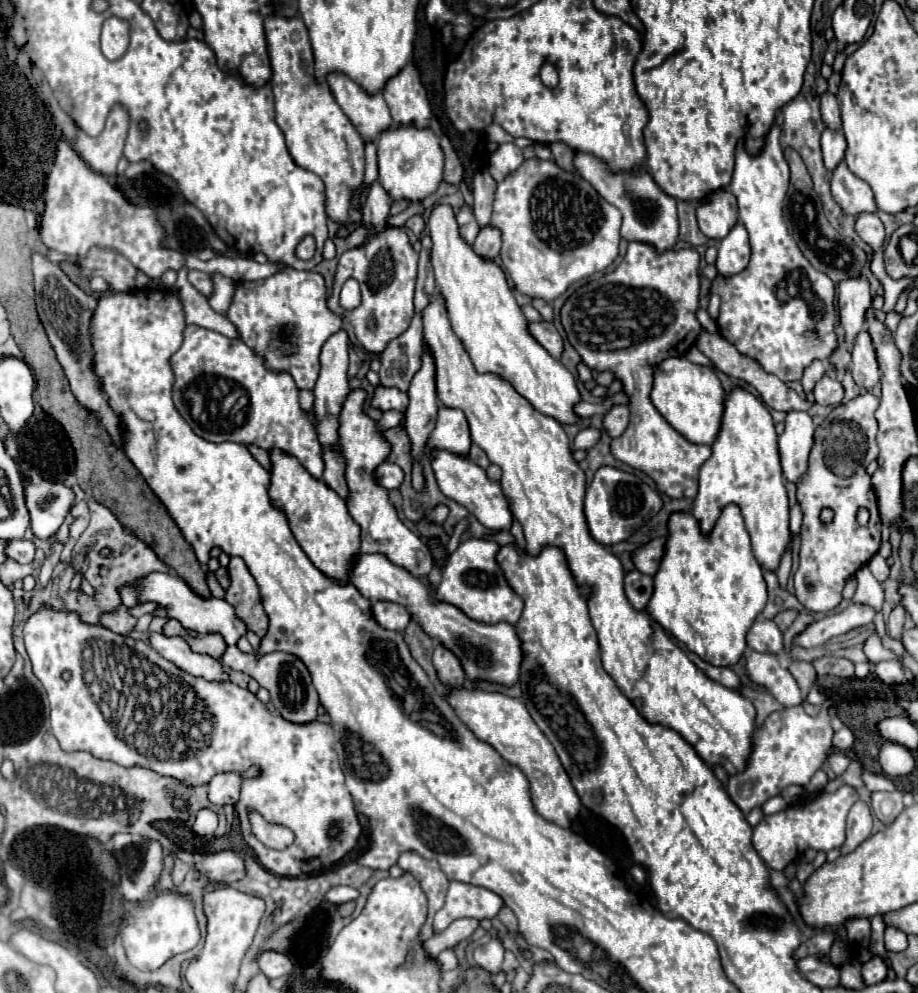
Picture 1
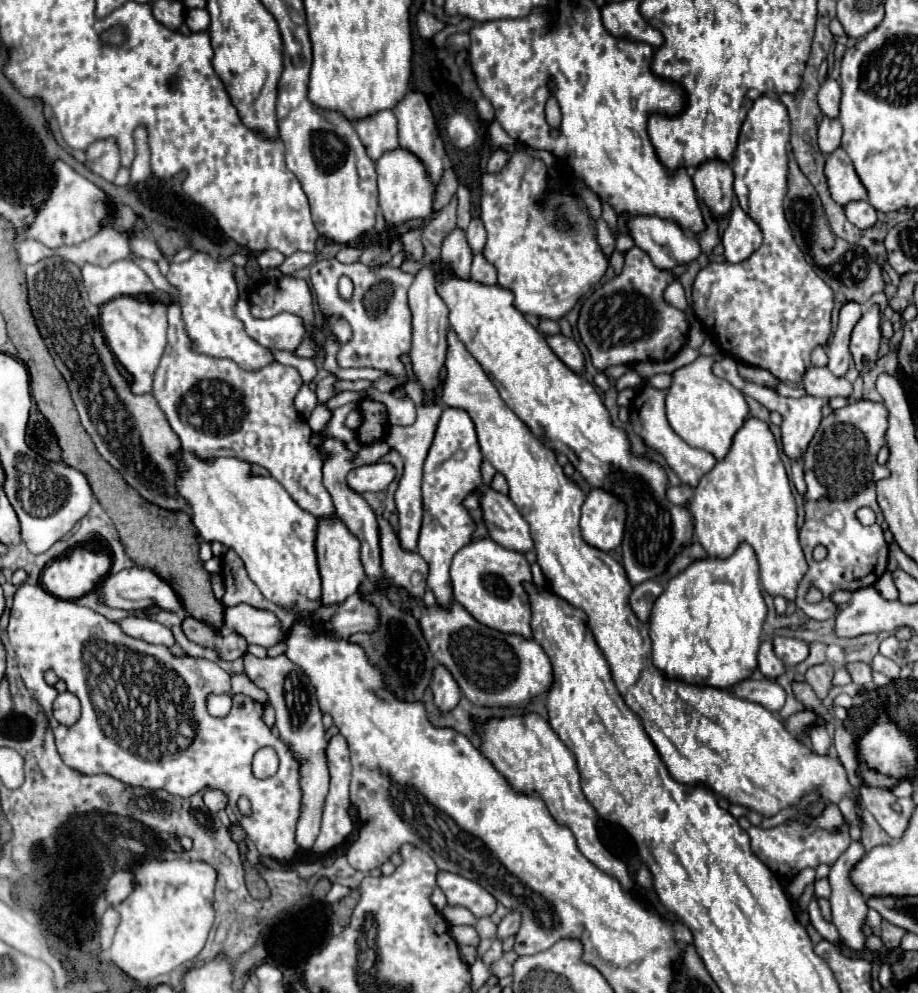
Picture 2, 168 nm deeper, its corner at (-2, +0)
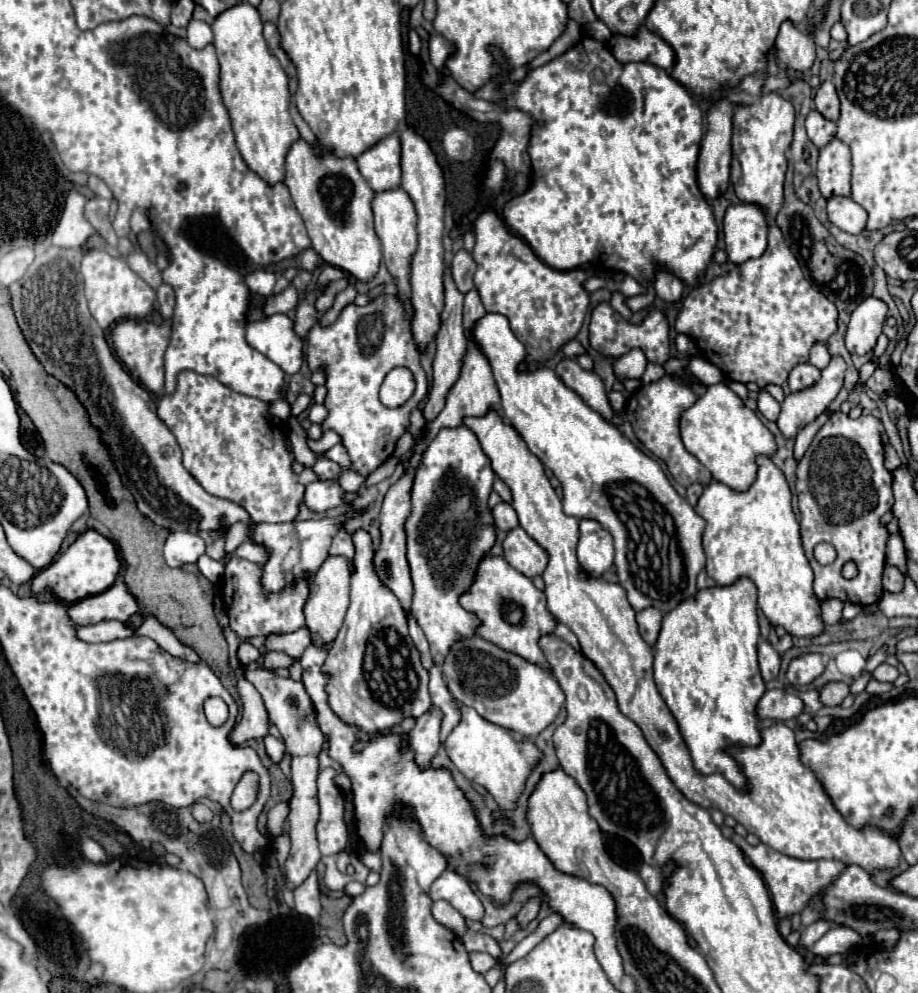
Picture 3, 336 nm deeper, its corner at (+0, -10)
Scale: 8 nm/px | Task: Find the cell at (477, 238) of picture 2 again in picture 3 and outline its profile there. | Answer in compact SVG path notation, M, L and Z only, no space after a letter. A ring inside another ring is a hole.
M461 248L459 252L455 252L451 266L453 266L453 278L455 278L457 288L463 294L469 292L473 288L473 274L477 268L477 264L473 262L473 254L467 252L465 248Z

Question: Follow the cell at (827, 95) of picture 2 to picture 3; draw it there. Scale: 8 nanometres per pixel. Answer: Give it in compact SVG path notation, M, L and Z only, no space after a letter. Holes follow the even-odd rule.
M825 80L815 94L815 110L821 112L825 118L837 122L839 118L839 98L831 80Z

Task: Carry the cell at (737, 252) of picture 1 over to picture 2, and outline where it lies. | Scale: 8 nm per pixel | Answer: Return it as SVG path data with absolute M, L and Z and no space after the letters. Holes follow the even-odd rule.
M735 206L729 214L729 224L723 232L723 246L727 262L743 262L749 258L763 242L761 228L743 212L741 206Z

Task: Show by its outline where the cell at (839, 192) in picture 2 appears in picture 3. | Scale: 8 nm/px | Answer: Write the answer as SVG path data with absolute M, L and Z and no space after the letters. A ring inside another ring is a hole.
M833 138L825 148L819 150L817 180L823 198L851 196L851 152L849 148Z

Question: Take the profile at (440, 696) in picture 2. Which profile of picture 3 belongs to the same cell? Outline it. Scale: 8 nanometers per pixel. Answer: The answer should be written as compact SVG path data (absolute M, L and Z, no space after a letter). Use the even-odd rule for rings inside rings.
M431 708L423 716L415 720L413 732L411 732L411 746L415 752L415 760L421 768L427 768L439 748L439 730L443 722L441 708Z

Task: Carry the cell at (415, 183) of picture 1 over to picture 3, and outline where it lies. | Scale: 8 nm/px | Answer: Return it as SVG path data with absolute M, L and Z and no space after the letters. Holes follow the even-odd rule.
M397 186L397 190L385 190L385 194L375 194L373 214L377 216L377 236L381 240L385 266L397 280L399 296L403 298L407 312L413 314L409 302L409 294L411 294L409 272L411 272L411 256L417 250L417 212L413 210L413 202L409 202L409 194L405 194L405 190Z

